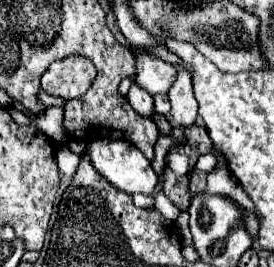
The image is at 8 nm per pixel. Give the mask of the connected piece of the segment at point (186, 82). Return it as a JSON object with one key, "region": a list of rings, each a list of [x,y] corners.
{"region":[[[174,64],[174,68],[176,68],[176,80],[168,92],[172,104],[170,114],[174,122],[178,122],[180,126],[192,126],[196,122],[196,112],[198,112],[198,104],[192,92],[192,76],[180,64]]]}

